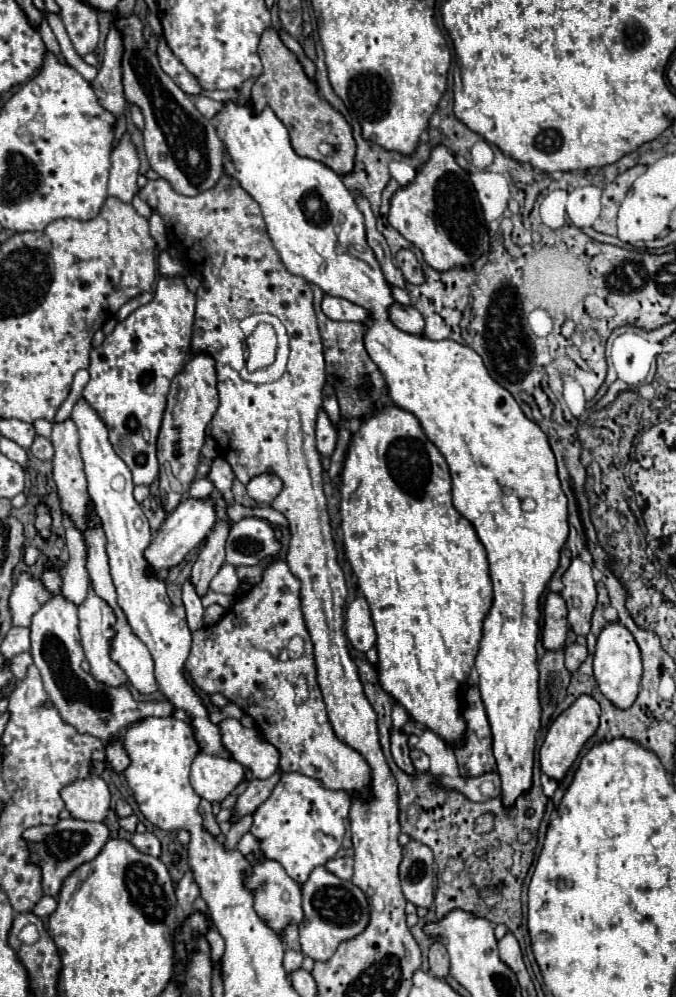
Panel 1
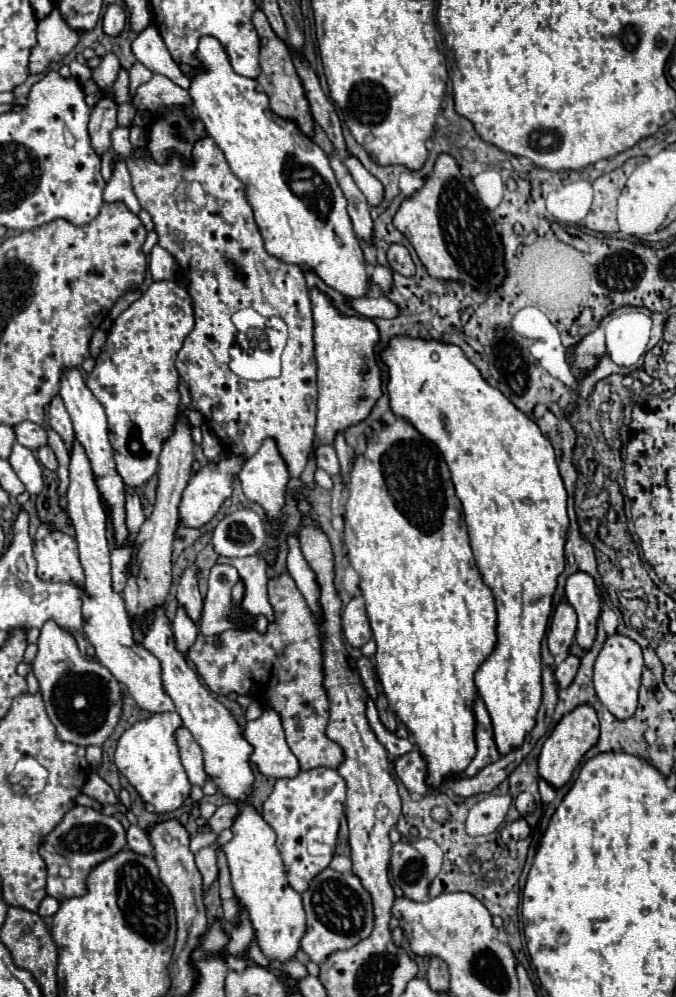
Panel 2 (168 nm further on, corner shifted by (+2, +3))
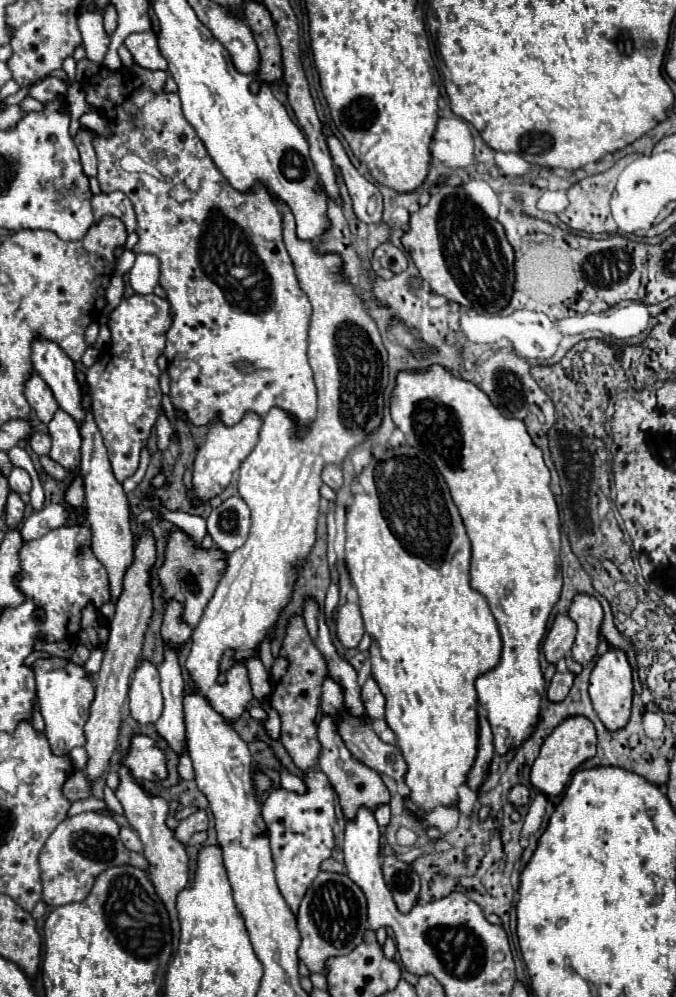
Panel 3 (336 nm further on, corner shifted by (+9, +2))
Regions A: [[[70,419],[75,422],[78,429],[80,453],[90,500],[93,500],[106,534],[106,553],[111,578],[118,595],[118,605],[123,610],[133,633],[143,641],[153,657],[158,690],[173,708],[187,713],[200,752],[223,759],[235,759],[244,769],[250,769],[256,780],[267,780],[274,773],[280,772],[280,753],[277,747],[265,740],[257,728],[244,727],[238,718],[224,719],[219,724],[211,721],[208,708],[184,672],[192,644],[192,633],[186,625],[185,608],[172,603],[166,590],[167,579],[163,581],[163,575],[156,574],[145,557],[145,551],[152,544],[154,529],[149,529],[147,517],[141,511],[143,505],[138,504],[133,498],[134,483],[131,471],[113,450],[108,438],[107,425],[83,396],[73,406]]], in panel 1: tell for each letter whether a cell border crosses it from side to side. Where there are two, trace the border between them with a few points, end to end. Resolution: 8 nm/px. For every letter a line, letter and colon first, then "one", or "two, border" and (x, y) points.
A: two, border (218, 724), (221, 742), (230, 752), (232, 758)

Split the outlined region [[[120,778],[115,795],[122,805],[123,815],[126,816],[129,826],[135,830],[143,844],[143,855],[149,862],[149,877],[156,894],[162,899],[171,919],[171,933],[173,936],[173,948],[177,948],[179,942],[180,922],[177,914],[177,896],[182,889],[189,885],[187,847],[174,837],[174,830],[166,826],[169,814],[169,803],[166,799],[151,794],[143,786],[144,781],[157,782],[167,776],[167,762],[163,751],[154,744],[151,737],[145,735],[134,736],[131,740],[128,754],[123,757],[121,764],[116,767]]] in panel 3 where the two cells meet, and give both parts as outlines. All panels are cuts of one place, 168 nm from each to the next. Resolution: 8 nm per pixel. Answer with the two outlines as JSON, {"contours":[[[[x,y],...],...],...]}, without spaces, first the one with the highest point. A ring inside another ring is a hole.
{"contours":[[[[142,734],[131,740],[122,764],[142,783],[157,782],[167,776],[167,762],[163,751],[154,744],[151,737]]],[[[122,763],[116,767],[118,777],[120,778],[115,795],[122,805],[123,815],[126,816],[129,826],[135,830],[143,844],[143,855],[149,862],[149,877],[156,894],[162,899],[164,906],[168,911],[169,919],[171,919],[171,933],[173,936],[173,948],[177,948],[179,942],[180,922],[177,914],[177,896],[182,889],[189,885],[188,861],[190,855],[186,856],[187,847],[180,843],[174,837],[174,830],[166,826],[166,819],[169,814],[169,803],[166,799],[158,797],[157,794],[151,794],[143,783],[134,778],[128,767]]]]}

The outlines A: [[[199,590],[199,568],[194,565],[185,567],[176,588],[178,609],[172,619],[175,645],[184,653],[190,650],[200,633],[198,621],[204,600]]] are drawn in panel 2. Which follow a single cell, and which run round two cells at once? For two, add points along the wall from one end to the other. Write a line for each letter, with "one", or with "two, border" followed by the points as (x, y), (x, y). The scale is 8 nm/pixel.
A: two, border (178, 605), (181, 605), (186, 610), (186, 614), (197, 623)

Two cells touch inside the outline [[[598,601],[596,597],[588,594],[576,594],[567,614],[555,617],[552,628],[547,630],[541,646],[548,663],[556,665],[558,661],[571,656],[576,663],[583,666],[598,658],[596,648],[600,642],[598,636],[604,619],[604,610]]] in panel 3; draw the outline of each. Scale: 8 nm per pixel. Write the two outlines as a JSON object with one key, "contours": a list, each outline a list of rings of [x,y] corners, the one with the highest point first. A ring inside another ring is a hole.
{"contours":[[[[576,594],[567,614],[577,625],[577,635],[571,650],[571,657],[576,663],[585,665],[598,658],[598,636],[600,636],[604,610],[596,597]]],[[[568,614],[558,615],[555,618],[552,628],[547,630],[541,646],[546,661],[553,665],[571,656],[577,635],[577,625]]]]}

